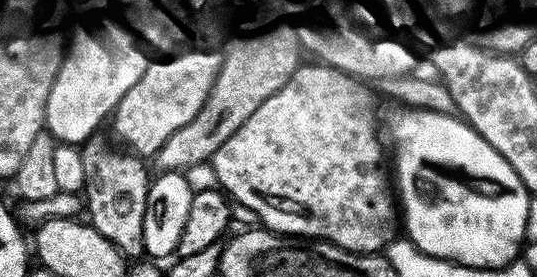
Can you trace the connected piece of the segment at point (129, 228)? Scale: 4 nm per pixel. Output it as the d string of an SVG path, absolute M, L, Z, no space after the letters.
M87 142L81 148L83 151L80 152L86 174L84 211L90 214L88 222L91 227L96 228L100 237L106 237L108 241L112 241L112 245L116 245L123 255L141 256L144 209L151 176L146 175L146 167L137 154L121 155L118 151L109 151L102 143L94 142Z

